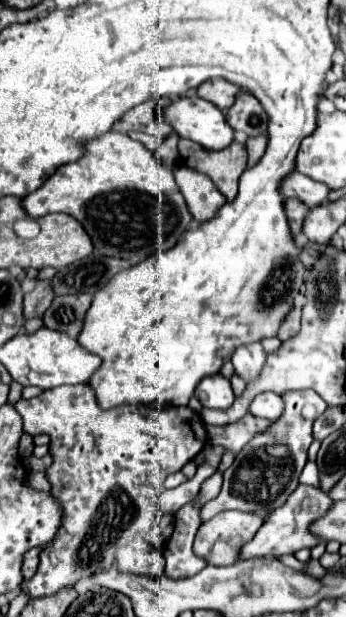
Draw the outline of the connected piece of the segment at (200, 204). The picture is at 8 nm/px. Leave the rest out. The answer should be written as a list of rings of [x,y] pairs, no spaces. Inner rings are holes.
[[[182,162],[174,166],[174,178],[186,200],[186,206],[190,208],[192,218],[198,224],[202,224],[208,218],[214,218],[218,210],[222,208],[222,204],[226,202],[226,198],[216,190],[210,178],[206,178],[200,172],[190,170]]]

